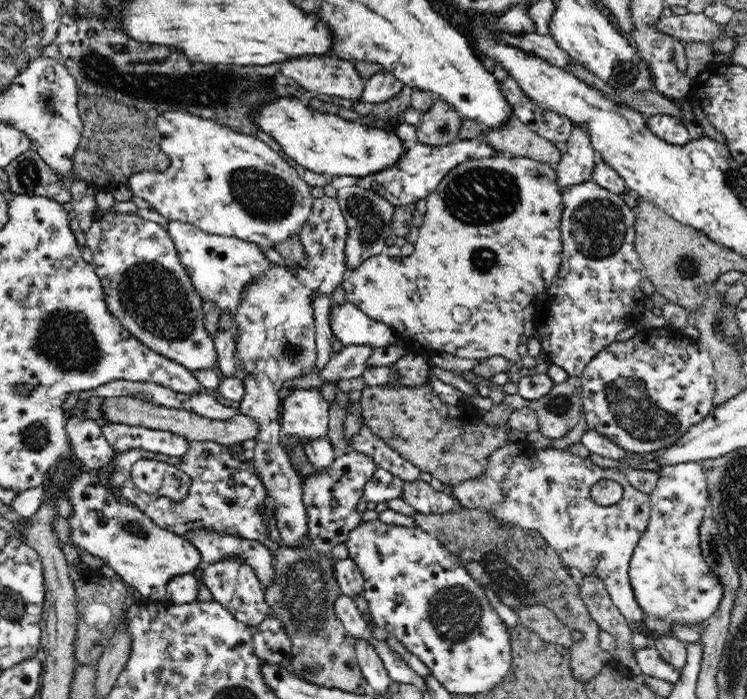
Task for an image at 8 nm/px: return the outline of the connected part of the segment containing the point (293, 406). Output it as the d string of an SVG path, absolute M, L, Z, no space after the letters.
M292 388L281 403L284 434L310 440L328 437L330 406L319 388Z

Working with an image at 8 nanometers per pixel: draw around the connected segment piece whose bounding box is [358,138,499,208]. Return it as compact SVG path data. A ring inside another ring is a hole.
M483 139L459 140L448 145L438 145L430 147L429 145L416 144L407 149L405 156L400 163L388 171L381 172L378 175L358 178L358 184L362 189L372 189L374 192L381 194L386 201L391 202L394 206L412 205L422 198L428 197L434 193L441 180L446 178L456 167L460 167L470 160L493 159L498 156L499 152L490 146L489 142Z

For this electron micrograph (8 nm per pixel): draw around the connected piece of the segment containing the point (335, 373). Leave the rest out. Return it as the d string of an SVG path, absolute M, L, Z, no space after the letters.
M348 345L335 355L331 355L327 365L317 373L326 382L333 382L346 378L358 378L363 376L367 369L368 358L372 354L374 347Z

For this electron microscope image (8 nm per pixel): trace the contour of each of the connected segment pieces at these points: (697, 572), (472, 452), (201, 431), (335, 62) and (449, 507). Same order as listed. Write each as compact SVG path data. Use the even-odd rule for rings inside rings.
M683 462L672 466L663 466L658 472L659 477L657 478L656 486L649 495L651 504L651 515L649 518L649 526L646 527L644 534L638 541L637 547L634 549L631 561L629 564L629 581L633 585L633 592L636 595L636 599L641 608L645 610L647 618L645 619L644 626L652 633L666 634L667 630L670 630L670 626L674 622L685 622L685 624L705 624L709 619L718 612L721 603L721 596L724 595L724 587L721 584L720 577L706 564L705 557L701 554L701 544L699 541L700 531L699 528L705 518L706 507L709 503L709 492L706 480L706 473L702 468L701 462Z
M386 382L378 386L366 385L357 394L357 399L362 425L399 452L402 458L436 477L445 487L481 475L491 450L508 444L508 429L528 434L538 430L539 426L536 412L524 407L514 411L505 425L492 427L484 421L482 414L478 418L477 409L470 404L462 402L463 406L447 406L430 385L390 387ZM466 408L474 416L466 416Z
M106 397L103 403L103 416L110 423L144 426L144 428L152 428L152 430L168 430L168 432L184 436L189 441L212 441L221 445L230 445L254 439L258 434L258 423L254 422L254 419L239 413L229 420L213 420L198 416L198 414L188 412L188 410L155 406L136 397Z
M312 55L306 60L290 60L290 64L280 64L280 71L284 76L295 80L300 86L317 93L320 97L339 96L346 100L360 100L365 90L365 79L354 66L352 60L346 61L337 56Z
M422 479L414 480L414 482L404 480L400 498L422 514L453 512L461 507L446 491L435 490L430 483Z

